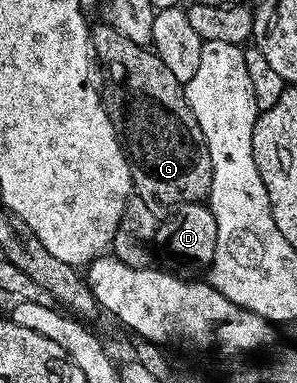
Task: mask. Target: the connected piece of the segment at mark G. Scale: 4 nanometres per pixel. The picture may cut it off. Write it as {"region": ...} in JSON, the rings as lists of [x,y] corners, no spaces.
{"region":[[[105,22],[95,23],[90,30],[90,41],[94,47],[97,63],[106,67],[106,84],[104,80],[104,103],[110,115],[112,126],[118,132],[127,157],[130,161],[130,177],[134,180],[133,191],[137,199],[152,210],[159,218],[165,217],[168,210],[181,208],[184,204],[197,204],[205,201],[212,190],[212,158],[208,154],[208,142],[204,130],[196,122],[196,114],[186,101],[186,90],[183,84],[172,75],[172,70],[164,66],[158,53],[147,45],[131,42],[124,38]]]}

